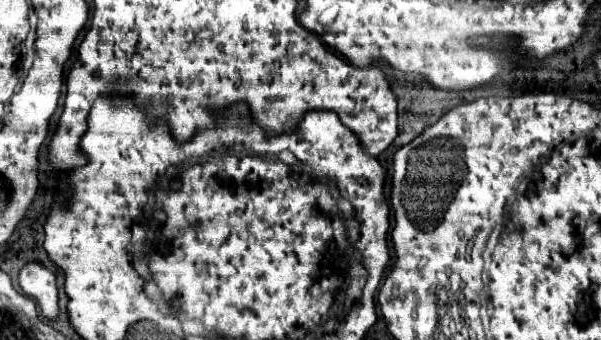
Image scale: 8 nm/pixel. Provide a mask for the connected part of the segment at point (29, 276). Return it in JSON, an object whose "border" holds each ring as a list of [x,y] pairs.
{"border":[[[28,262],[24,264],[24,268],[18,274],[18,282],[20,288],[24,290],[24,294],[28,294],[30,298],[34,298],[40,308],[42,314],[50,320],[54,320],[58,316],[58,288],[56,288],[56,276],[44,268],[42,264],[36,262]]]}

